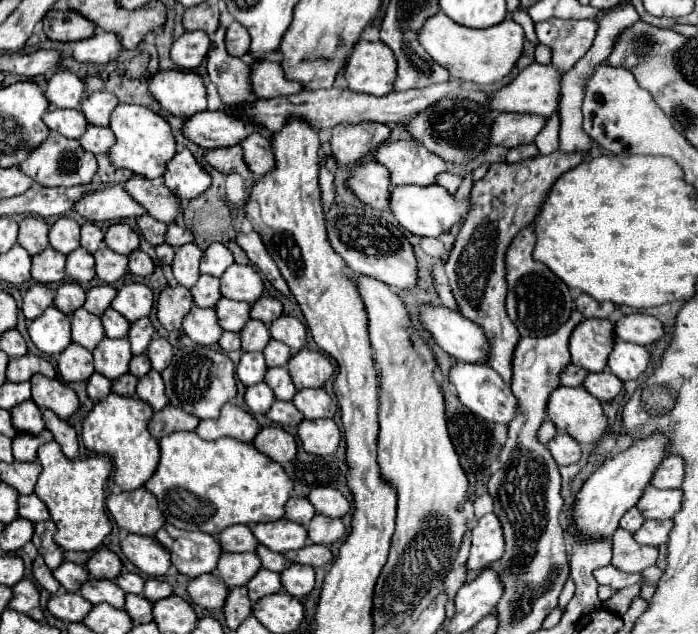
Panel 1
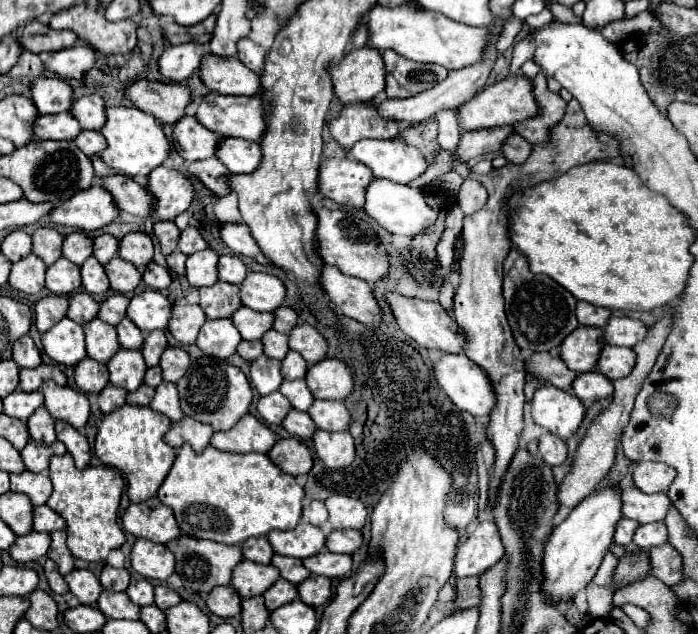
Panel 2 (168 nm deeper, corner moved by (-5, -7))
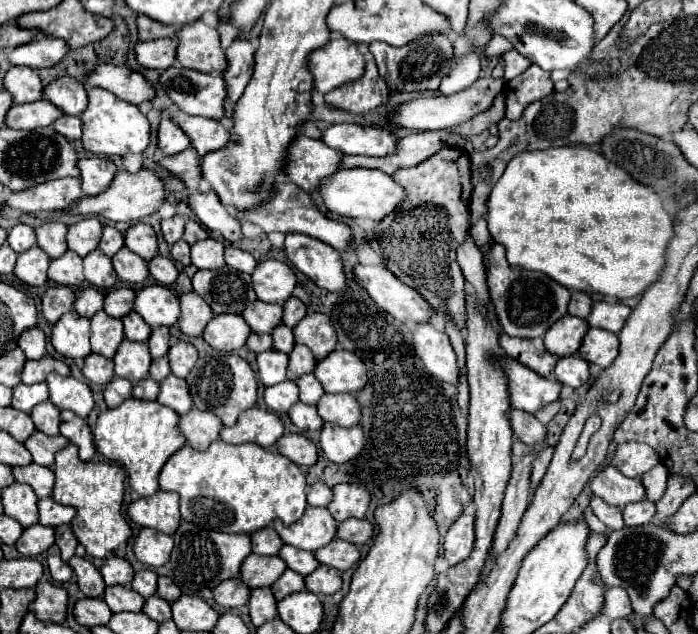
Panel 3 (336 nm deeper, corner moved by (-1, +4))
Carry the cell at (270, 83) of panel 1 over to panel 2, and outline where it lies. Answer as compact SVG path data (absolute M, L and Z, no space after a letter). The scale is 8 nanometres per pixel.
M205 53L201 65L197 69L203 85L209 91L223 93L223 95L259 95L259 75L243 67L237 57L217 57Z

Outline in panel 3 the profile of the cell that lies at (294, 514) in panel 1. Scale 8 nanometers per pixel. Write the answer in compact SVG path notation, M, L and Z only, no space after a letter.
M317 482L307 492L307 504L309 506L327 506L331 502L331 496L333 494L331 494L329 486L323 482Z

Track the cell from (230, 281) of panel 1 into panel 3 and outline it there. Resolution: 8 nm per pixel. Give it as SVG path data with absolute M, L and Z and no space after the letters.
M279 260L259 262L255 272L251 274L251 280L253 280L255 294L261 302L283 304L295 288L293 270Z

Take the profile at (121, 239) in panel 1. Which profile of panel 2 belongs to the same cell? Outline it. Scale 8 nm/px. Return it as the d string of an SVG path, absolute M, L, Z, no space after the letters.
M127 233L119 245L119 257L143 269L153 261L153 241L145 233Z

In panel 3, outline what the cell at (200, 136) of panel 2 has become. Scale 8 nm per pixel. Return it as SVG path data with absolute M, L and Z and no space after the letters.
M163 118L159 124L159 150L171 156L187 150L189 146L191 142L187 140L187 134L171 118Z

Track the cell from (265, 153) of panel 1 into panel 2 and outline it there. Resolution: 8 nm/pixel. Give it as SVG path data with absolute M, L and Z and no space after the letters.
M223 137L217 145L215 155L231 173L251 173L255 167L259 167L261 159L257 143L235 137Z

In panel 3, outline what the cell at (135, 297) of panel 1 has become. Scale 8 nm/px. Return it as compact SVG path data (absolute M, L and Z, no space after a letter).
M149 284L135 292L133 310L151 326L173 326L179 318L179 298L161 284Z

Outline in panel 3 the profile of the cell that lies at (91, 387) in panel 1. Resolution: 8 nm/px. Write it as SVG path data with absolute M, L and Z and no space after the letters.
M115 376L115 378L105 386L103 398L105 398L105 404L107 404L109 408L119 406L123 400L131 398L131 382L125 380L125 378L117 378L117 376Z

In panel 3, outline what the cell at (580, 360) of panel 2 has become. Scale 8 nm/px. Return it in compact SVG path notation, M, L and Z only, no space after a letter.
M563 316L557 320L545 334L545 348L551 354L557 356L571 356L579 352L579 344L583 342L583 336L587 334L589 324L583 318L575 316Z

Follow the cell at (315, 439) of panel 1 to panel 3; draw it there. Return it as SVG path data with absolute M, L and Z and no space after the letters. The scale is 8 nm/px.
M325 422L321 428L321 450L323 454L335 462L335 464L343 464L351 458L355 458L361 448L363 448L363 430L361 426L355 428L343 428L331 422Z

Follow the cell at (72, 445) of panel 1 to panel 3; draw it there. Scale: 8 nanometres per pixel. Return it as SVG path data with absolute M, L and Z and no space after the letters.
M61 410L61 426L59 426L61 434L79 448L79 458L83 462L91 460L91 456L95 454L95 446L93 446L93 434L87 426L87 422L79 416L75 416L69 410Z

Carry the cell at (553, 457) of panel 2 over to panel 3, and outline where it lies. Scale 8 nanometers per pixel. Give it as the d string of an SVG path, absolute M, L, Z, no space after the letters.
M511 410L509 420L511 420L511 426L513 426L513 432L519 436L521 442L525 442L529 446L545 442L547 426L543 426L533 414L527 414L527 412L521 412L521 410Z

